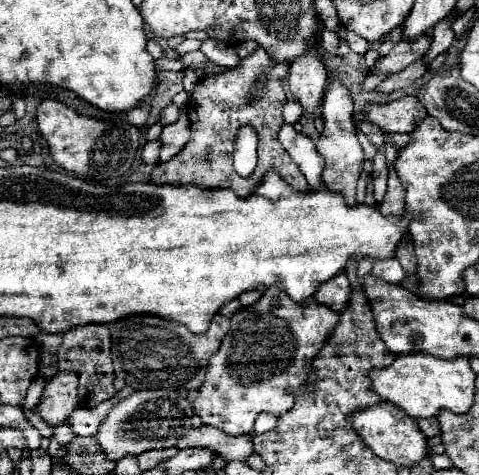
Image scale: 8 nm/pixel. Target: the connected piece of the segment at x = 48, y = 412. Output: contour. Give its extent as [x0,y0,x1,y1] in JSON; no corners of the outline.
[37,371,77,425]

